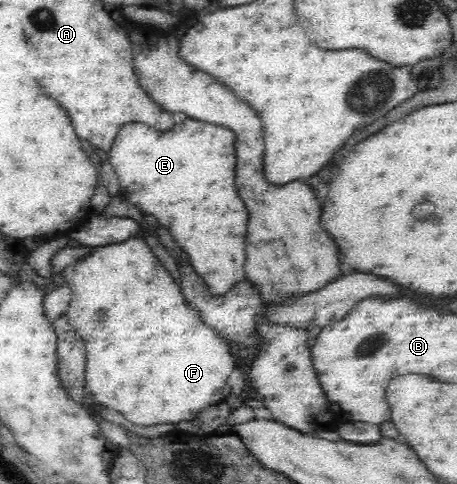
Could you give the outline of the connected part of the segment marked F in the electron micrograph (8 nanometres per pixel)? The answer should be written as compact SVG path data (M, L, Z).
M132 238L122 240L120 243L106 244L105 246L92 247L91 252L83 257L74 265L69 265L61 272L65 278L65 284L69 285L72 291L72 298L66 313L69 325L77 332L87 348L87 386L93 394L93 398L99 404L105 404L113 410L118 410L125 415L127 420L135 424L143 426L153 426L153 424L161 424L161 422L181 422L181 420L193 420L205 407L211 407L211 404L217 404L221 401L225 402L225 396L230 394L231 388L227 384L227 378L235 368L236 356L229 349L229 344L210 328L207 324L201 322L199 314L193 312L193 308L189 308L189 304L185 302L179 284L173 280L173 276L169 274L169 270L165 270L165 266L157 260L157 256L151 252L151 248L145 244L145 240Z

